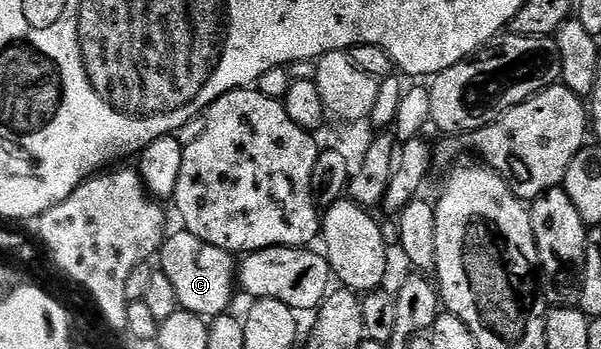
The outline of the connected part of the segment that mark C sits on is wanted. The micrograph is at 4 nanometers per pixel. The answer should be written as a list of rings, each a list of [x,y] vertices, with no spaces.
[[[184,228],[179,229],[179,234],[173,234],[163,241],[160,268],[176,291],[179,307],[207,320],[227,313],[231,309],[230,301],[234,298],[234,290],[236,294],[235,255],[192,236]]]

